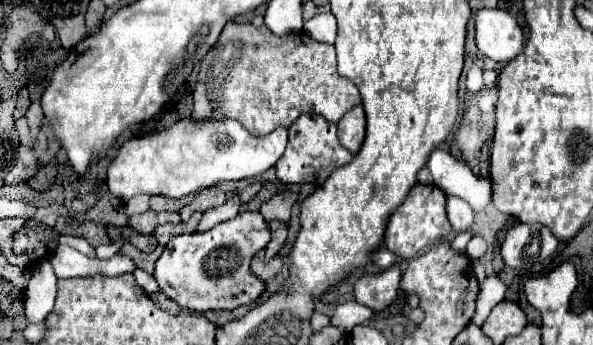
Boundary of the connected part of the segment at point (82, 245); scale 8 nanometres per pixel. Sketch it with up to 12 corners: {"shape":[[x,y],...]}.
{"shape":[[59,237],[59,243],[95,257],[95,249],[83,237]]}

